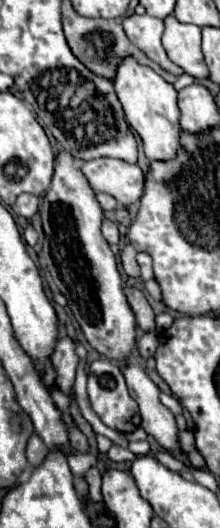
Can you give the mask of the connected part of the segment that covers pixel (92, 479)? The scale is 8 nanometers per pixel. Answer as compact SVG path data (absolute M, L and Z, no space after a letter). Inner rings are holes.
M91 466L87 470L85 478L87 478L87 484L89 484L89 498L93 502L101 502L101 474L99 474L99 470L95 466Z

